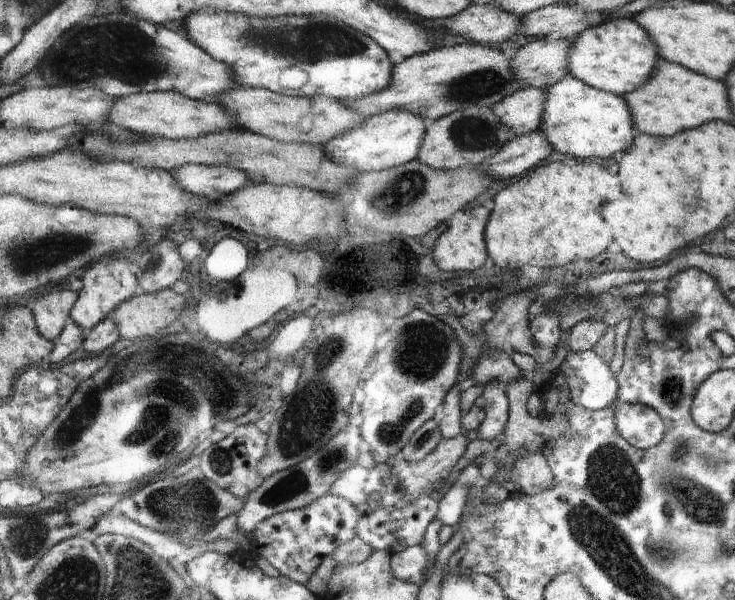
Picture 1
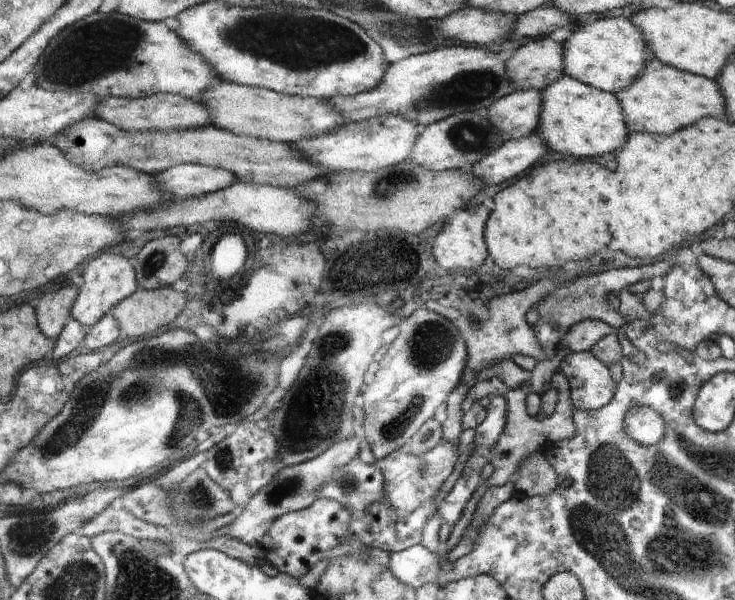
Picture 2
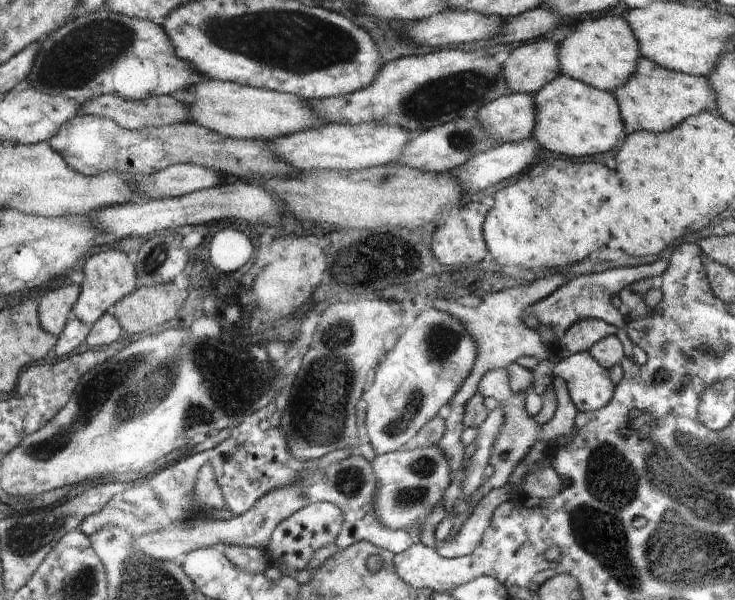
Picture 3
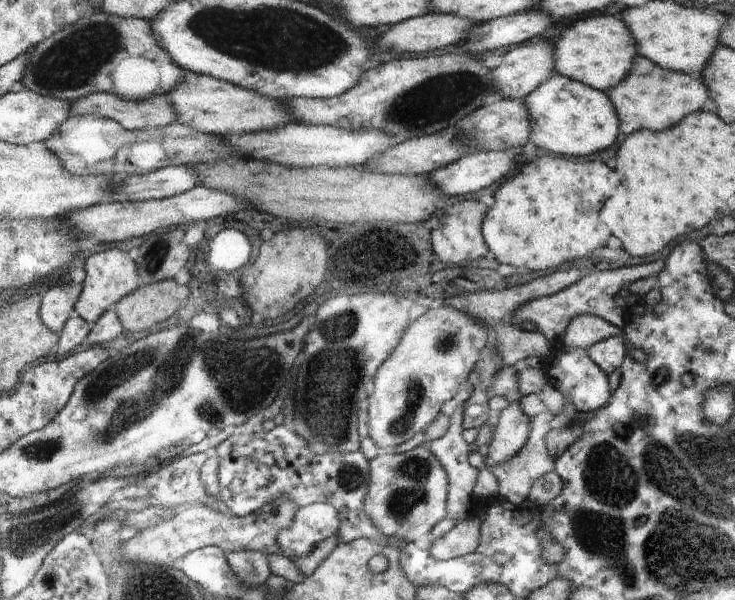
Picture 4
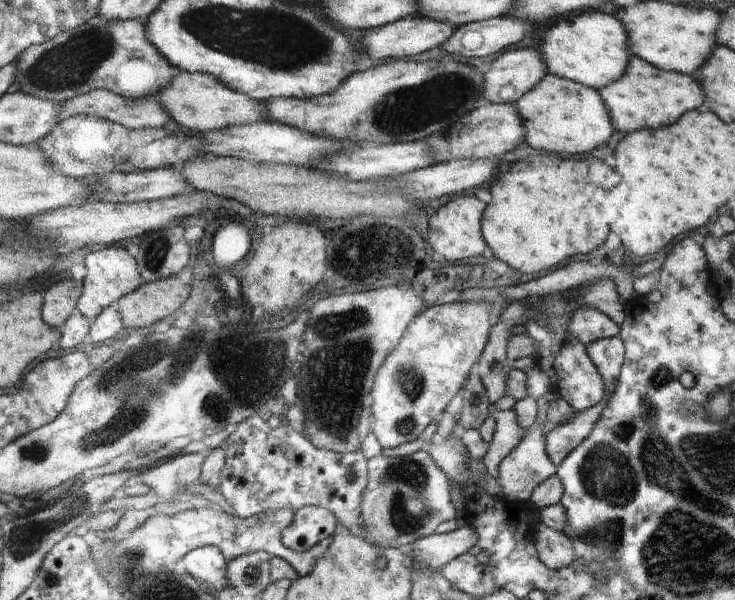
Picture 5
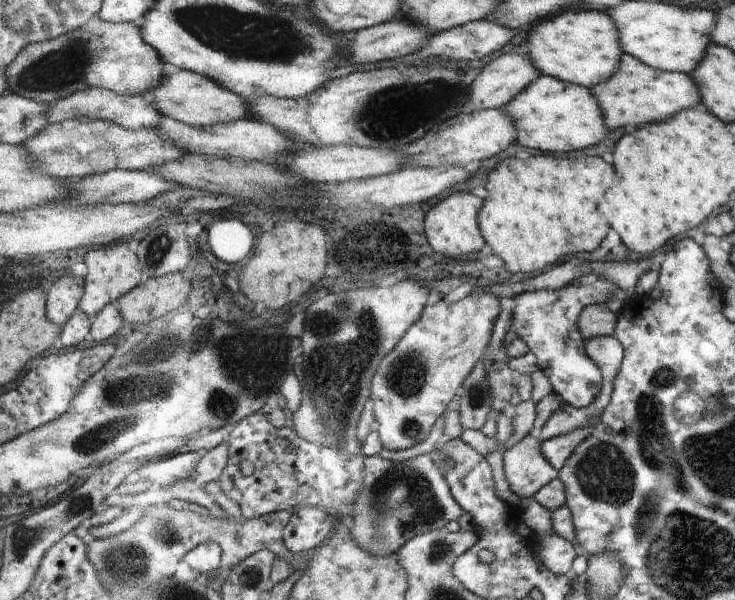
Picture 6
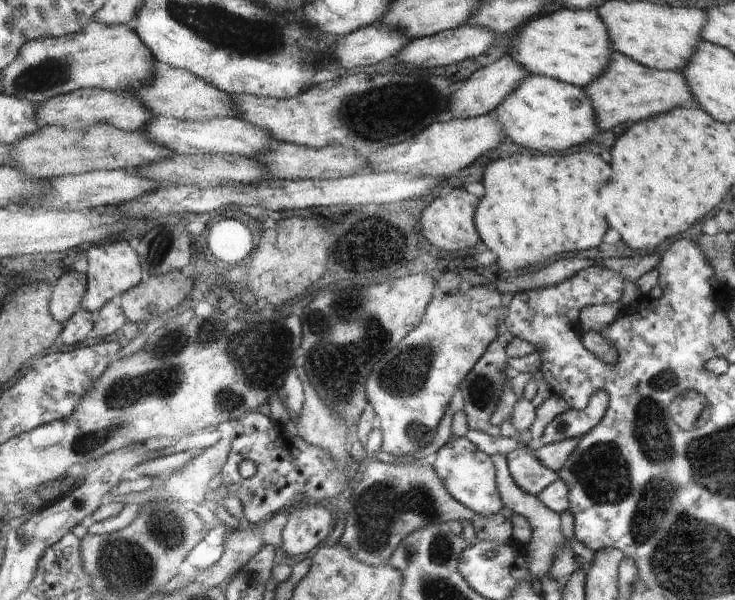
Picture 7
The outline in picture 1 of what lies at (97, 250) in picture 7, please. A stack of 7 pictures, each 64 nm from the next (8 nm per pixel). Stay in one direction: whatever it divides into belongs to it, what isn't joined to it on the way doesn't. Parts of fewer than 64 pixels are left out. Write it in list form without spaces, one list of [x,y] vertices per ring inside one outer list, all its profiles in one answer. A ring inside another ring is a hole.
[[[116,256],[102,258],[101,261],[94,262],[92,266],[83,272],[81,277],[84,286],[79,292],[81,296],[78,304],[74,307],[71,318],[73,321],[80,323],[80,326],[83,326],[87,332],[100,324],[101,321],[104,321],[118,306],[138,294],[140,280],[136,280],[137,276],[130,272],[128,260],[116,260]]]

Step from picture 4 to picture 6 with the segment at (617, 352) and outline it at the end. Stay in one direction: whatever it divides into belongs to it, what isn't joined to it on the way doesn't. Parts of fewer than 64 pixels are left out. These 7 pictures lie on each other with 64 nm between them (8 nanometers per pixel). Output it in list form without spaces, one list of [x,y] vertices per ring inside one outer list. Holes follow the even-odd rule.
[[[592,336],[592,338],[586,338],[583,340],[585,342],[586,352],[589,354],[590,358],[598,364],[600,372],[602,374],[602,388],[600,394],[597,394],[596,398],[592,400],[590,406],[586,408],[574,408],[570,404],[565,404],[563,398],[553,391],[552,385],[548,382],[544,373],[538,369],[530,375],[532,381],[532,402],[534,402],[536,407],[536,437],[538,442],[546,442],[550,438],[556,438],[556,436],[562,436],[566,432],[572,432],[572,430],[577,430],[578,428],[584,428],[584,426],[593,427],[600,422],[600,416],[602,412],[606,410],[606,406],[610,402],[612,392],[612,384],[614,384],[614,378],[620,370],[621,362],[624,358],[624,349],[622,345],[613,336]]]

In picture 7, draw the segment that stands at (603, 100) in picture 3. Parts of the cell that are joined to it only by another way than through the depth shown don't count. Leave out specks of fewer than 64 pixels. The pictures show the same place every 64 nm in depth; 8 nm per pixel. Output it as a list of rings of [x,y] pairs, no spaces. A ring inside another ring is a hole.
[[[526,74],[526,78],[502,104],[490,112],[490,116],[500,122],[506,138],[518,146],[532,148],[542,154],[564,152],[568,148],[582,146],[600,132],[597,130],[593,103],[582,87],[542,75]]]

